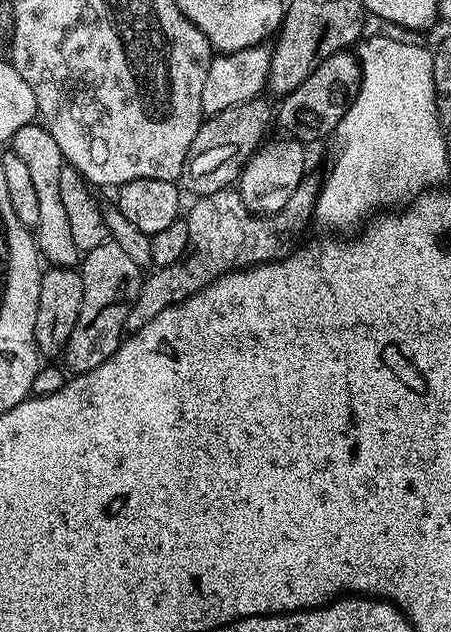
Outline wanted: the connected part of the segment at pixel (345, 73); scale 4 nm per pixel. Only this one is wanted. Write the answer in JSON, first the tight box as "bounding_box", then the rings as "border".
{"bounding_box":[274,51,360,143],"border":[[[341,51],[330,55],[294,91],[290,91],[288,96],[279,102],[275,110],[274,117],[285,129],[285,134],[291,135],[301,143],[316,141],[319,137],[335,134],[338,123],[346,115],[346,111],[351,107],[352,101],[360,90],[360,59],[355,52]]]}

